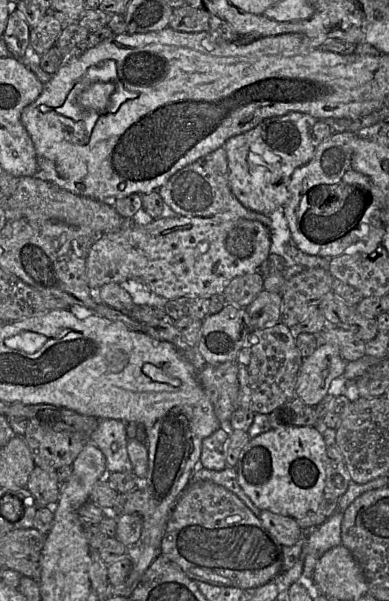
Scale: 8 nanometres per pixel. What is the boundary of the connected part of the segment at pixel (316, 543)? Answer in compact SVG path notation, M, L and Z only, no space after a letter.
M336 511L323 524L314 527L308 534L307 554L304 560L302 574L297 581L305 584L306 579L312 579L315 565L321 556L329 549L342 544L341 523L344 512Z

